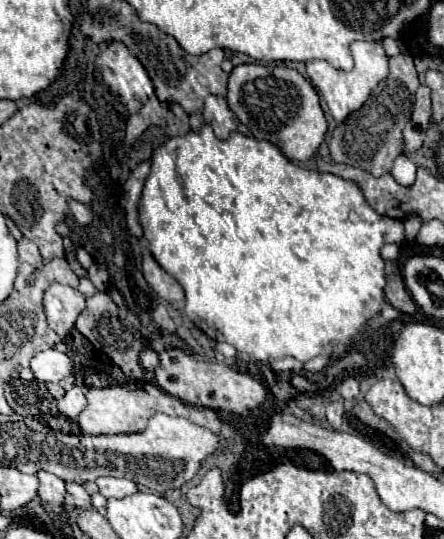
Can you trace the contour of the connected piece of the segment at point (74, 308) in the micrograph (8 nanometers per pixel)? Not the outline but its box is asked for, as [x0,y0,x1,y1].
[44,283,84,339]

